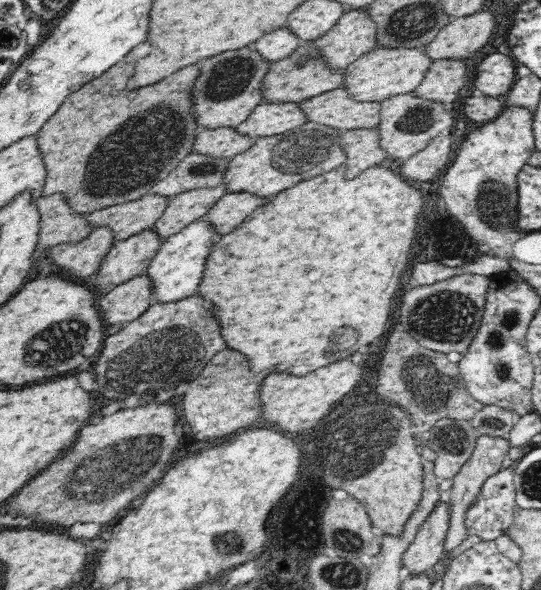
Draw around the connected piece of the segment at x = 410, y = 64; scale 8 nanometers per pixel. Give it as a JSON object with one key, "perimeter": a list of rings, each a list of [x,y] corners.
{"perimeter":[[[376,45],[370,52],[363,54],[347,68],[347,88],[353,98],[361,102],[382,102],[398,94],[415,91],[427,78],[434,57],[425,46],[386,46]]]}

